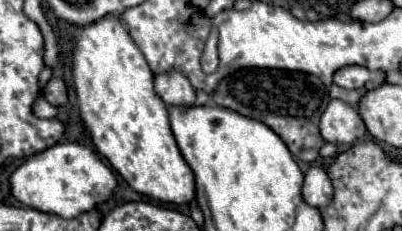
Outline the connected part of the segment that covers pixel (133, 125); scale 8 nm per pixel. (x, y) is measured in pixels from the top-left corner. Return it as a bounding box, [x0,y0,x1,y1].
[73,16,195,206]

